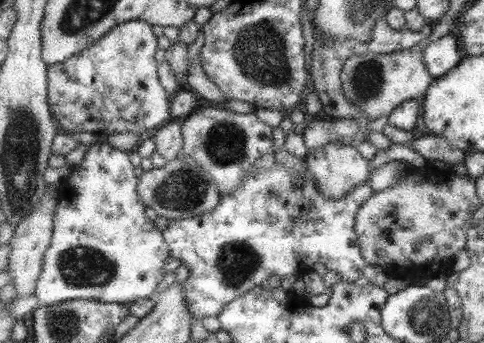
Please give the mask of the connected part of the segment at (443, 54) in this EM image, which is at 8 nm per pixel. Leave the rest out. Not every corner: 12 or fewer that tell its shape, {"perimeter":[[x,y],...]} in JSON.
{"perimeter":[[452,34],[429,43],[423,60],[434,79],[444,77],[463,59]]}

